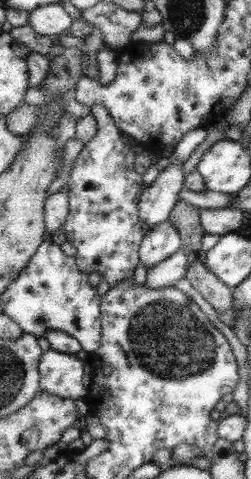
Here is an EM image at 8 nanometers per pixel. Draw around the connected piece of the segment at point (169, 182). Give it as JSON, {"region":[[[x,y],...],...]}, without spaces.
{"region":[[[175,161],[164,168],[160,176],[140,198],[140,214],[148,226],[165,223],[178,204],[180,192],[185,189],[184,161]]]}

